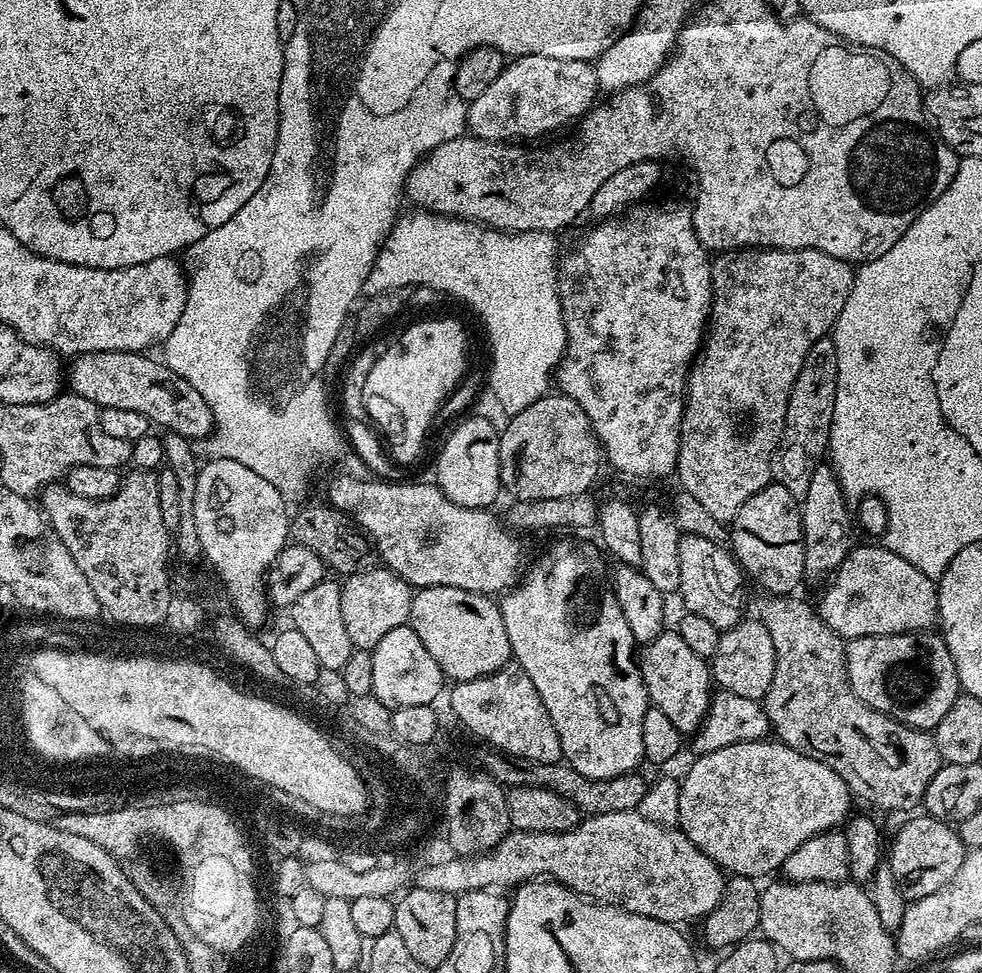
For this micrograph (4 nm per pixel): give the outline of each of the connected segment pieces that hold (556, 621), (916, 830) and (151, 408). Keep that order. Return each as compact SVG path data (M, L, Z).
M560 544L557 548L550 549L533 568L531 565L520 583L503 593L499 601L507 637L512 647L512 656L519 668L526 674L530 674L530 682L534 682L534 690L538 690L538 698L542 698L550 714L550 722L554 722L554 730L558 730L558 738L564 751L563 759L571 764L574 770L578 770L578 774L586 774L586 778L591 780L614 778L627 772L635 772L641 767L639 764L645 759L642 722L643 716L650 707L648 692L644 689L644 679L638 663L638 645L634 634L630 632L629 623L626 622L626 614L622 612L622 606L616 597L615 587L610 583L610 572L604 569L605 557L601 556L588 544Z
M916 814L913 820L908 820L901 826L896 838L890 842L890 867L898 886L902 890L905 901L911 902L926 898L926 894L934 894L942 890L962 870L962 862L966 855L966 849L960 840L960 833L951 824L939 820L927 814Z
M87 352L71 361L72 368L70 364L66 372L67 387L101 409L135 410L137 414L146 414L149 425L180 434L191 442L198 442L203 436L204 439L211 437L214 421L206 398L163 359L151 360L150 357L143 352Z

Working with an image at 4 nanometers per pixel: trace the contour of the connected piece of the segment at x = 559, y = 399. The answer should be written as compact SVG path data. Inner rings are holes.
M546 394L538 402L530 402L526 410L511 417L500 432L500 482L505 489L512 488L517 501L534 499L570 498L571 495L587 493L595 482L602 464L602 449L592 429L586 410L563 394Z

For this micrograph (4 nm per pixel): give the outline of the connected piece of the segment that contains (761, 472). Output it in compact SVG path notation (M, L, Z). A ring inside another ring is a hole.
M736 248L733 252L719 253L712 261L712 314L706 329L703 345L688 370L688 395L684 398L684 417L680 423L680 453L676 459L675 475L680 476L679 487L696 498L711 517L723 522L730 522L742 510L742 502L746 498L754 498L758 490L773 483L772 456L784 432L786 422L786 406L790 402L790 390L798 378L798 370L802 370L802 362L806 354L810 354L810 346L823 336L831 333L836 324L838 314L842 314L842 306L846 306L846 298L850 298L853 265L847 260L839 260L830 254L822 254L813 248Z

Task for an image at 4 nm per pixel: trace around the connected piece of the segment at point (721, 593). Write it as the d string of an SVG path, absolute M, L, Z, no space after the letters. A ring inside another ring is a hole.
M681 535L678 563L682 573L678 599L684 603L683 611L693 612L708 619L718 629L732 628L745 619L744 588L746 576L735 555L723 543L710 538Z

